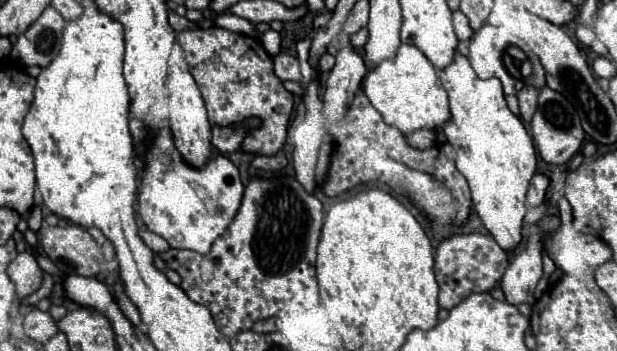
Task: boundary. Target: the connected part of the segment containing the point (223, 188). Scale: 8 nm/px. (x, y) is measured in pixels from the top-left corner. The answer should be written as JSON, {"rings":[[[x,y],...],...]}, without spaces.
{"rings":[[[153,116],[149,122],[155,130],[155,138],[147,152],[147,170],[139,186],[137,212],[143,224],[151,232],[163,236],[171,248],[207,254],[215,238],[229,228],[229,222],[233,222],[241,206],[243,184],[239,172],[225,156],[211,158],[203,170],[189,168],[173,144],[167,118]]]}

